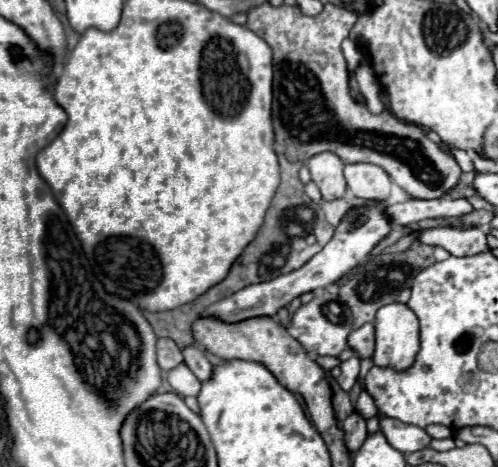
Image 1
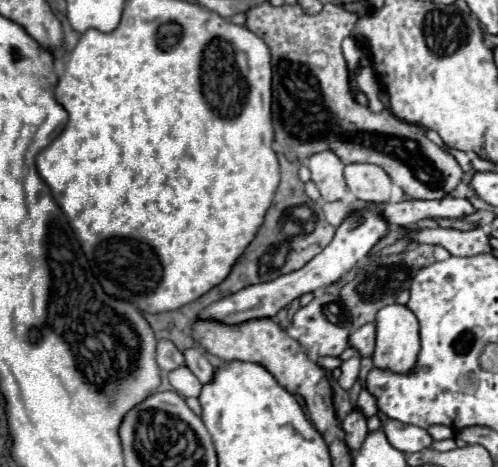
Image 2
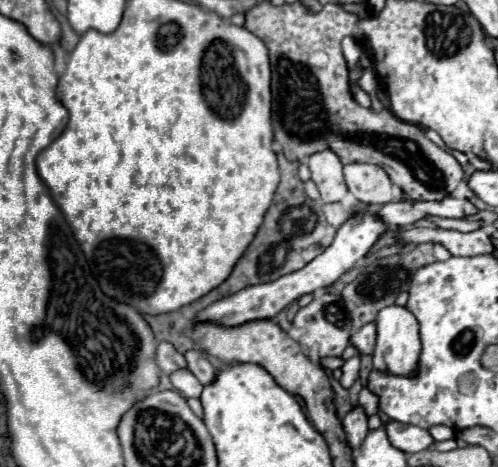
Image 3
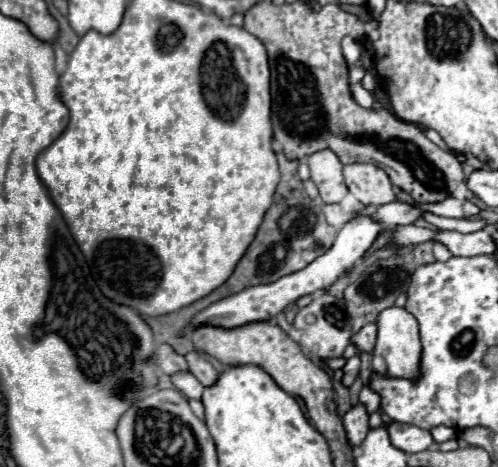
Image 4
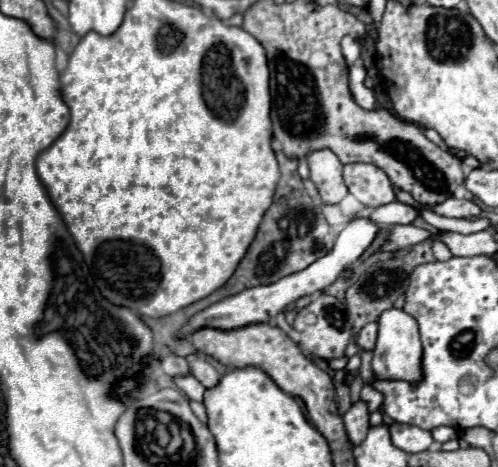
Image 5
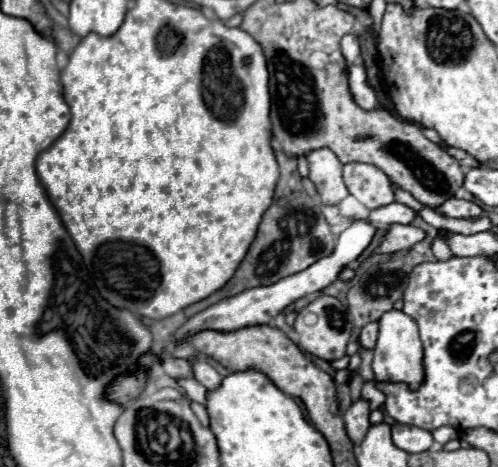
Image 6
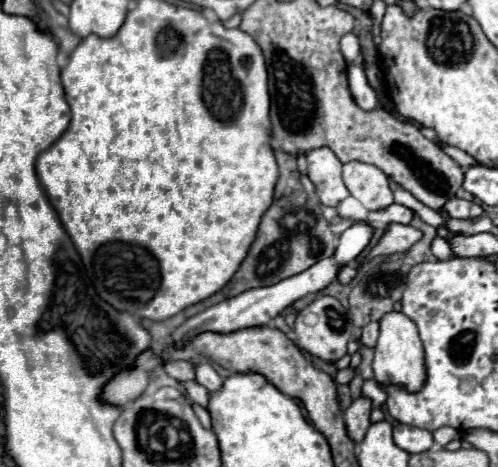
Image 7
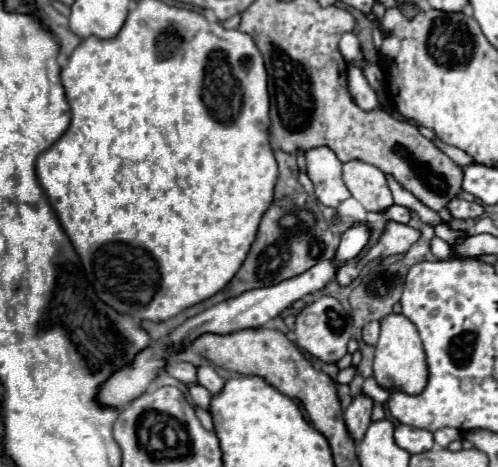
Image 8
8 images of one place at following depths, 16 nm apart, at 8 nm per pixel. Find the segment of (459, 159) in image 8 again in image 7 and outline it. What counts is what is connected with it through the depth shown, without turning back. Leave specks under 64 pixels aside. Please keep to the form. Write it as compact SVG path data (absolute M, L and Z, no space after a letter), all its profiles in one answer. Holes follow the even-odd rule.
M439 142L438 145L447 155L449 155L460 165L464 172L466 172L466 168L469 168L470 166L477 164L476 160L474 160L472 156L464 152L463 150L460 150L456 147L449 146L441 142Z

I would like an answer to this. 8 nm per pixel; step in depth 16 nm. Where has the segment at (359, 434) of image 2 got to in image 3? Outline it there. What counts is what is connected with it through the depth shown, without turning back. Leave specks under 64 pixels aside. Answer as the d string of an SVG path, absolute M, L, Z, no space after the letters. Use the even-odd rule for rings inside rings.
M354 406L344 418L342 418L342 426L346 430L346 440L352 448L358 448L366 434L368 434L368 416L364 412L362 406Z

